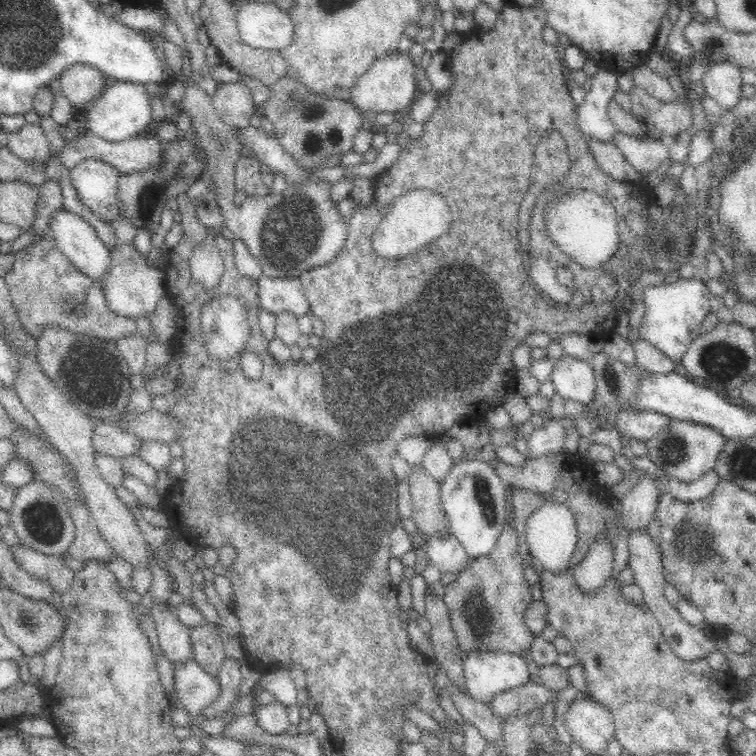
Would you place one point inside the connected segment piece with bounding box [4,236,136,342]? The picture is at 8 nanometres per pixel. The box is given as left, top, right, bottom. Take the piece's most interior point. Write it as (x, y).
(44, 287)

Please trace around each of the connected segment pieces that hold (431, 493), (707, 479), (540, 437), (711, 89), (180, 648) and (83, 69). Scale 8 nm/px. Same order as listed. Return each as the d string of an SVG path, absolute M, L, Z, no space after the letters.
M423 465L410 467L407 479L412 502L411 517L416 523L417 532L429 536L445 536L442 515L439 513L440 483L426 472Z
M710 470L692 482L684 483L672 477L668 477L665 481L664 489L676 500L684 503L696 503L704 501L713 494L719 478L713 470Z
M566 416L564 418L555 418L550 424L546 424L545 426L539 428L536 427L536 429L529 436L529 439L527 439L527 460L538 460L538 458L542 458L542 456L559 452L560 448L563 446L563 430L572 423L576 425L573 418Z
M728 61L714 63L701 81L708 95L724 112L731 110L740 99L740 73L738 66Z
M155 603L150 613L155 621L159 645L174 664L186 664L194 659L190 628L180 624L173 614L170 604L158 605Z
M76 63L61 75L61 89L74 106L86 106L98 98L111 83L95 66Z

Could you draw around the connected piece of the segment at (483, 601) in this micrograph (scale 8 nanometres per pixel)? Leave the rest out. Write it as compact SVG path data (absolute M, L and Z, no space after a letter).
M506 520L492 552L470 560L461 577L456 582L448 582L443 599L449 610L452 632L462 652L502 649L521 655L529 650L532 632L527 629L523 614L533 598L522 574L523 566L523 558L518 552L518 534L514 525L510 526Z

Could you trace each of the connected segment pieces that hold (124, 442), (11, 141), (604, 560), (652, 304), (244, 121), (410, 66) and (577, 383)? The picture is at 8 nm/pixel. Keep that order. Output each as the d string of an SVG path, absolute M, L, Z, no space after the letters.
M94 419L91 432L92 446L95 451L116 457L130 454L136 455L139 438L129 432L121 431L111 422L103 419Z
M26 123L18 131L10 131L6 135L4 146L18 158L28 163L43 161L50 156L46 133L38 123Z
M600 543L590 548L586 560L570 572L580 590L591 593L603 583L603 580L611 576L613 555L612 545L610 547Z
M679 278L670 284L662 283L644 288L639 296L644 304L644 315L635 334L650 341L677 364L681 362L691 342L700 336L702 324L711 313L711 296L706 284L698 279Z
M238 82L222 85L212 99L218 118L236 129L250 126L250 118L257 113L250 89Z
M390 51L379 56L352 88L351 104L361 112L396 113L409 110L416 99L418 84L416 83L416 68L420 64L410 59L409 51Z
M562 355L550 372L554 392L565 401L590 403L595 395L595 375L589 361Z

